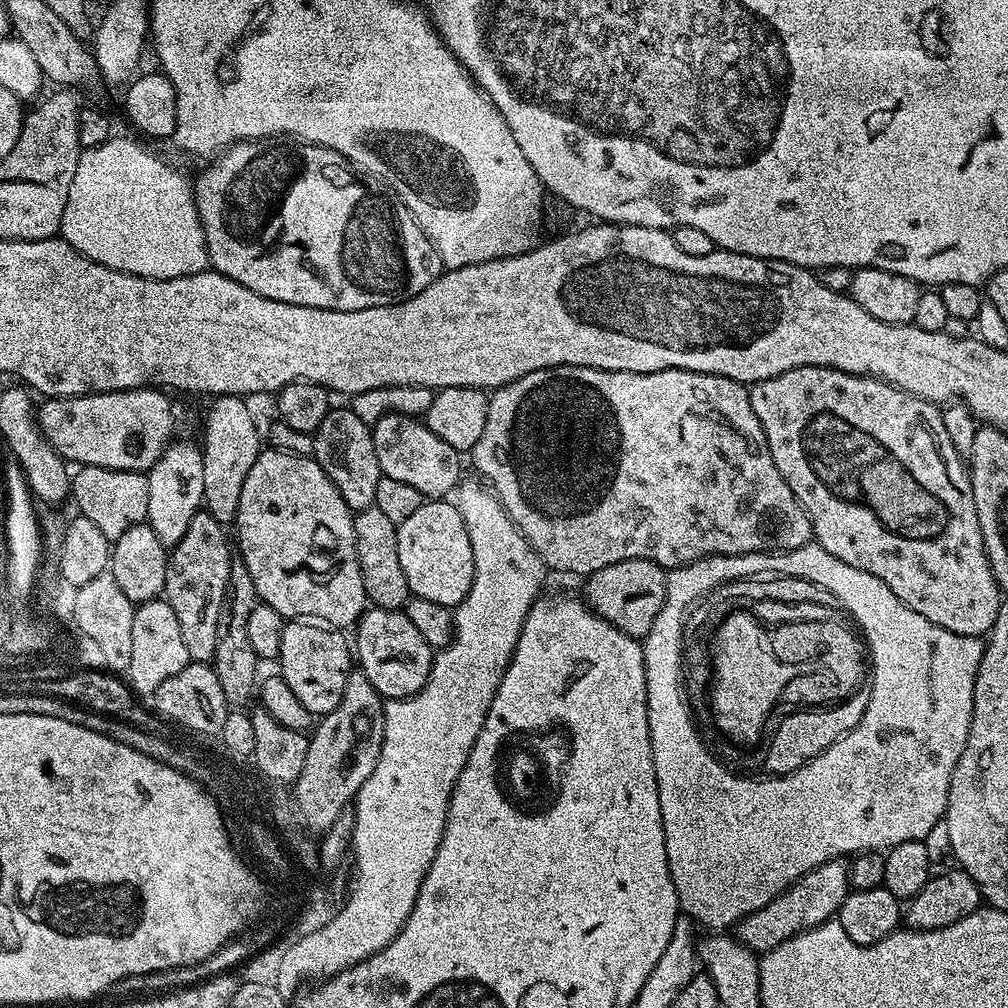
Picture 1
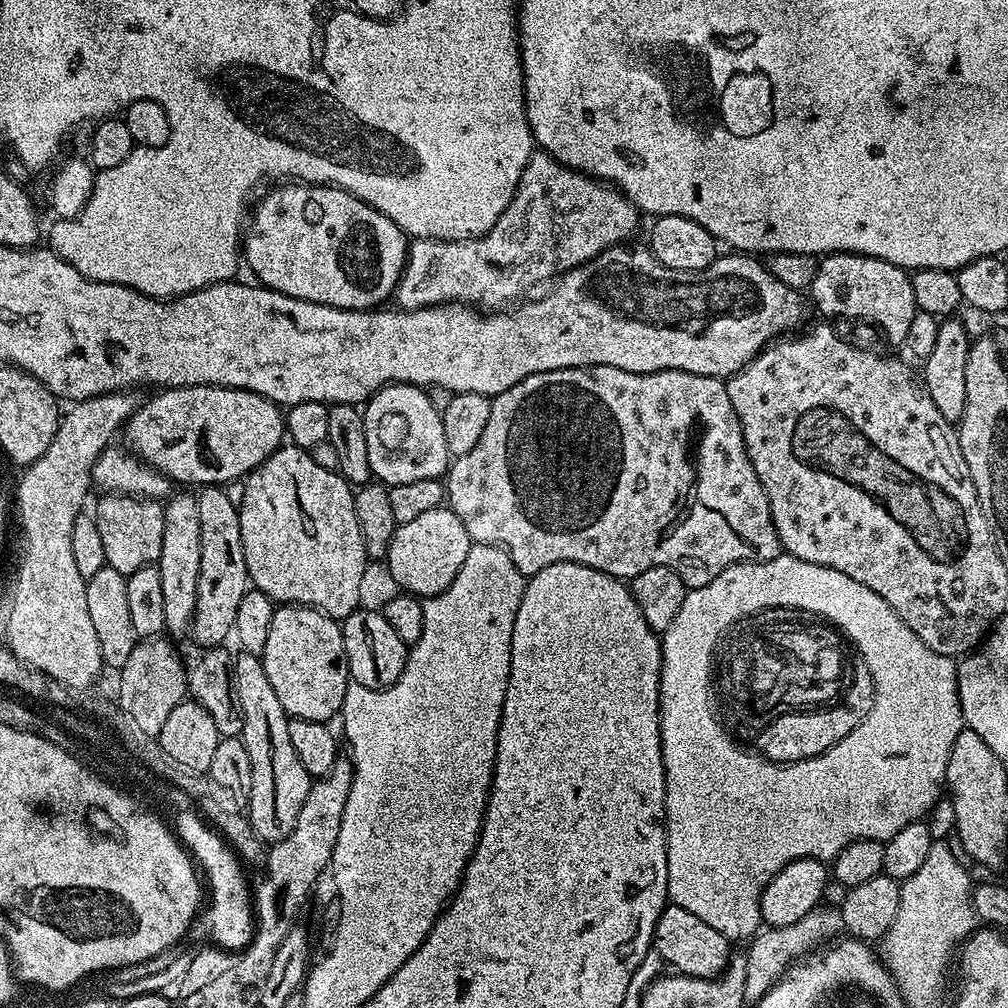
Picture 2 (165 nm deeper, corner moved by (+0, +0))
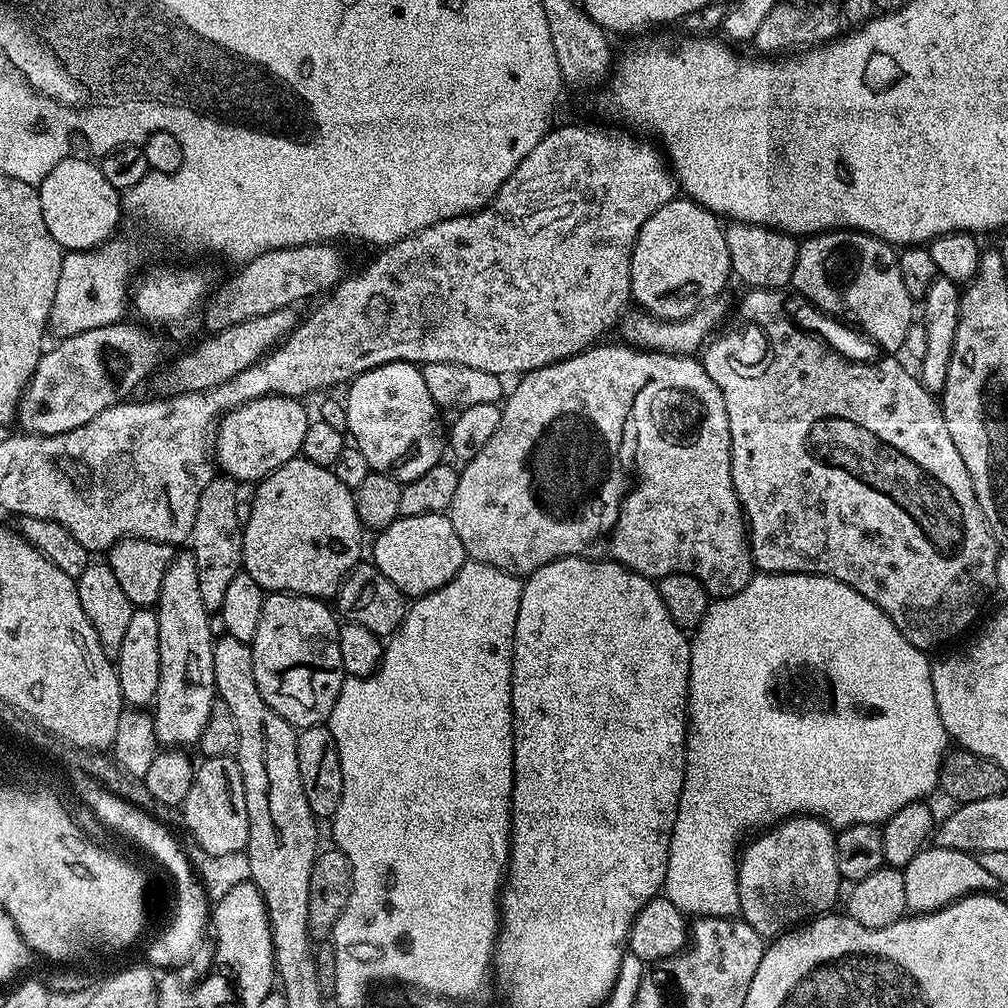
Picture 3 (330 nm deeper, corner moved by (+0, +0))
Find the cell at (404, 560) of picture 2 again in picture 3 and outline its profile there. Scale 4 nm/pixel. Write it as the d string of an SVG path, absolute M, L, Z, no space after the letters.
M447 514L400 516L377 536L380 537L372 544L371 563L408 598L419 598L446 586L466 559L462 538L454 534L452 519Z

